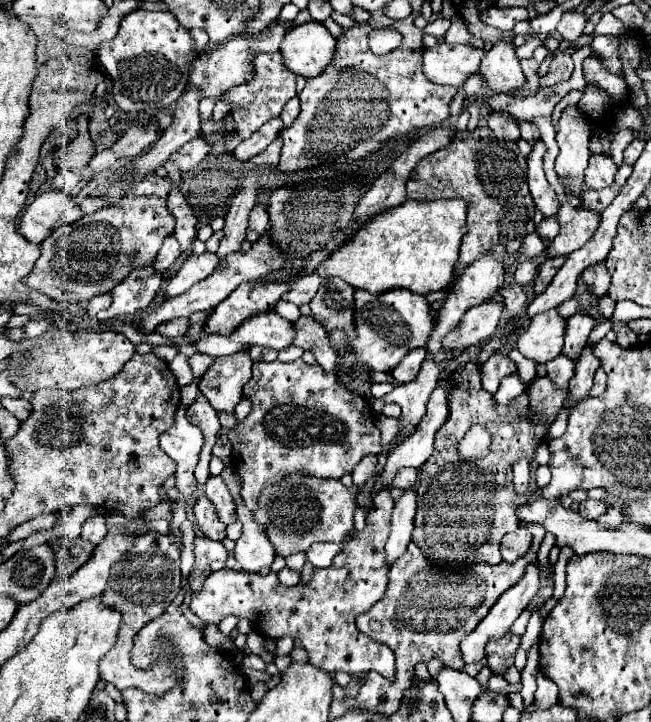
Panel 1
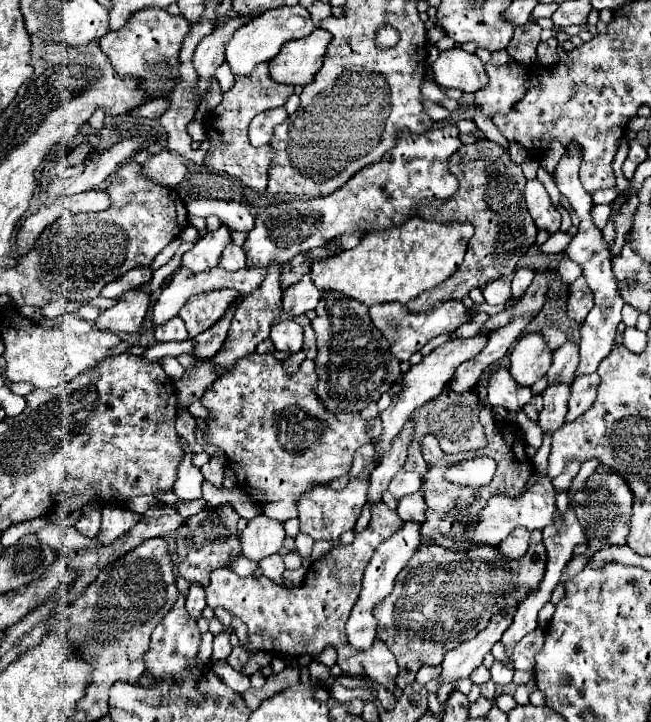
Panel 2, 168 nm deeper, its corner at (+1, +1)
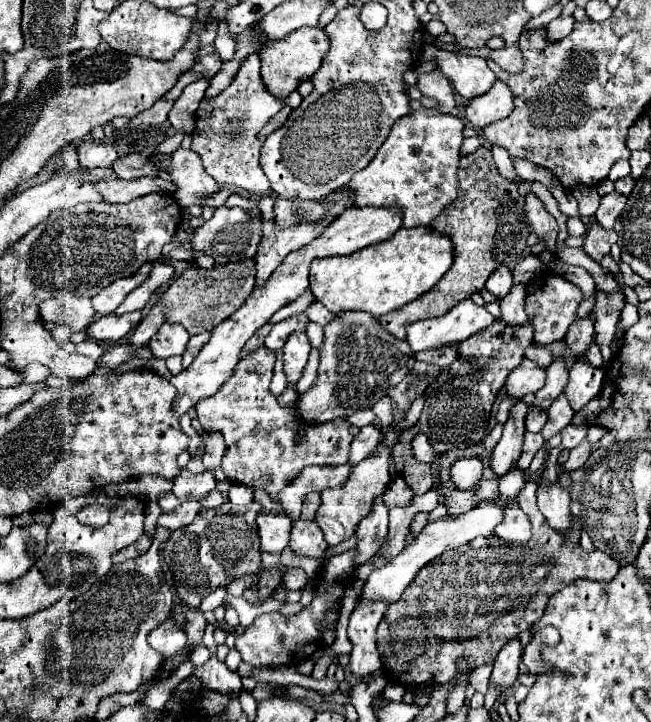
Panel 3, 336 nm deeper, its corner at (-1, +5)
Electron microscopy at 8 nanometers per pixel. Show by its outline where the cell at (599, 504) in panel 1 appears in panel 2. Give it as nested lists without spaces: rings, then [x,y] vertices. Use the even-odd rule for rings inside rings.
[[[609,469],[595,471],[587,483],[585,489],[577,491],[573,495],[573,505],[575,505],[575,515],[583,529],[589,535],[589,551],[595,553],[605,545],[625,545],[625,537],[629,533],[629,515],[631,515],[631,505],[633,505],[633,495],[625,481],[615,475]]]

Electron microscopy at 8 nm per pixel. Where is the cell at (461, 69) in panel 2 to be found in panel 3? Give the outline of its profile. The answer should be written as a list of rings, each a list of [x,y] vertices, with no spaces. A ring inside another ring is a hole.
[[[425,45],[425,51],[437,57],[439,69],[463,99],[475,99],[487,93],[497,81],[495,73],[487,67],[485,59],[481,57],[467,57],[461,53],[437,49],[433,45]]]

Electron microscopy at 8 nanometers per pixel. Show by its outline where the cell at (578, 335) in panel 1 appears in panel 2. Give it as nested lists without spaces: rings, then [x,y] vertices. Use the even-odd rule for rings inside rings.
[[[567,341],[563,343],[555,353],[553,353],[553,365],[547,371],[549,383],[551,381],[573,381],[573,373],[579,365],[579,355],[577,355],[577,343],[575,341]]]

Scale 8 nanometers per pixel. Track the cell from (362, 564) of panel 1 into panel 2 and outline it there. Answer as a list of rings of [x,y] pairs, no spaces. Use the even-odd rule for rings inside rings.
[[[383,501],[377,503],[377,507],[371,507],[371,521],[367,529],[357,533],[351,545],[333,547],[323,559],[313,561],[297,589],[285,589],[265,575],[239,577],[229,567],[211,571],[211,581],[205,589],[207,605],[211,609],[227,609],[249,627],[249,641],[245,647],[251,651],[273,651],[291,657],[309,653],[315,659],[325,647],[335,647],[337,665],[343,669],[343,673],[365,675],[371,681],[383,685],[389,693],[395,693],[395,679],[399,671],[395,655],[379,639],[375,639],[375,643],[365,651],[357,651],[347,643],[345,621],[359,599],[361,577],[371,555],[375,553],[377,545],[393,535],[401,525],[403,521],[395,509],[389,509]]]

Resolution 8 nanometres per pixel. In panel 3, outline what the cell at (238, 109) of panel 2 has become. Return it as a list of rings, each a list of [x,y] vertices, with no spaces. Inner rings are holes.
[[[253,53],[245,59],[233,83],[223,89],[217,97],[203,99],[195,111],[195,131],[191,149],[201,157],[205,171],[223,187],[239,187],[253,195],[267,195],[269,183],[259,167],[259,151],[263,143],[257,139],[257,133],[263,125],[281,111],[285,103],[271,93],[267,93],[259,77],[259,55]]]

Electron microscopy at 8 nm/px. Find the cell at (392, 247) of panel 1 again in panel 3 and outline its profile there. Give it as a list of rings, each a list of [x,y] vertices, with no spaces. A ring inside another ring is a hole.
[[[427,227],[399,229],[391,239],[369,245],[353,255],[315,259],[309,271],[309,289],[333,315],[343,311],[367,311],[369,315],[381,317],[433,289],[451,263],[453,245],[449,237],[429,231]]]

